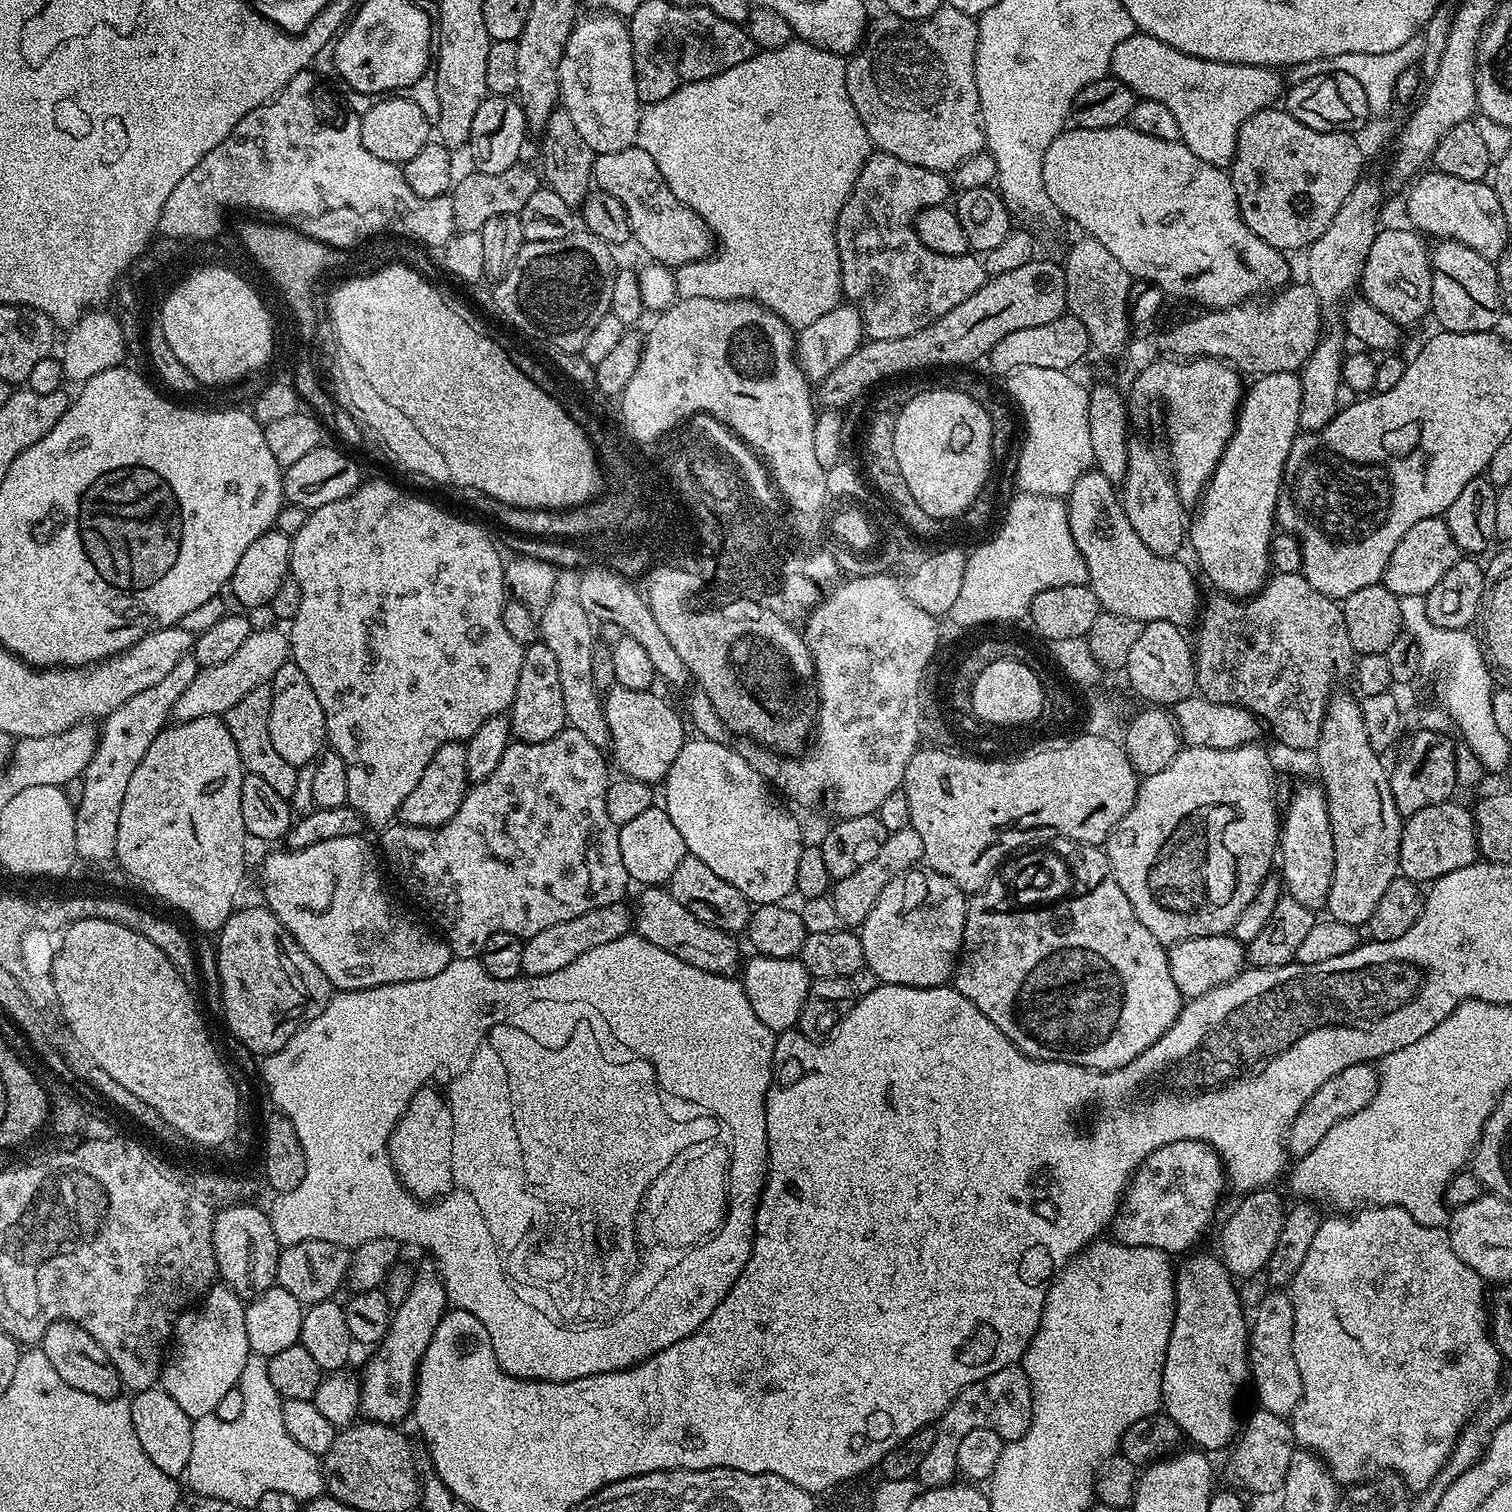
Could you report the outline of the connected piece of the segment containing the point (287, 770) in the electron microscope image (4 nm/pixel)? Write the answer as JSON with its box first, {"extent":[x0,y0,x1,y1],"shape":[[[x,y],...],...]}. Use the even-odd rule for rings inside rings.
{"extent":[222,683,300,798],"shape":[[[271,683],[259,684],[244,695],[239,702],[234,702],[222,719],[230,730],[230,738],[234,738],[234,746],[238,746],[238,754],[242,758],[245,769],[258,778],[266,778],[273,790],[278,790],[286,798],[292,798],[296,787],[300,784],[297,765],[286,762],[278,750],[274,750],[274,742],[270,742],[270,702],[272,701]]]}

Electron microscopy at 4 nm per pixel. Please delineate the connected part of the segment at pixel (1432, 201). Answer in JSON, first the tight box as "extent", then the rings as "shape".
{"extent":[1407,170,1510,262],"shape":[[[1428,170],[1417,175],[1410,187],[1407,223],[1413,229],[1429,237],[1462,242],[1470,246],[1470,250],[1482,254],[1482,258],[1493,262],[1510,243],[1510,230],[1502,214],[1502,202],[1498,202],[1498,194],[1491,183],[1484,180],[1466,182],[1466,178],[1454,178],[1450,174]]]}

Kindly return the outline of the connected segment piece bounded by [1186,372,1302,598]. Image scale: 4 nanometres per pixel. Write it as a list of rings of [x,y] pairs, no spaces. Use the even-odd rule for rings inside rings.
[[[1275,372],[1253,381],[1241,403],[1230,442],[1199,501],[1200,513],[1186,532],[1205,578],[1216,587],[1213,589],[1237,598],[1255,596],[1269,579],[1269,556],[1277,527],[1276,499],[1290,446],[1301,431],[1299,375]]]

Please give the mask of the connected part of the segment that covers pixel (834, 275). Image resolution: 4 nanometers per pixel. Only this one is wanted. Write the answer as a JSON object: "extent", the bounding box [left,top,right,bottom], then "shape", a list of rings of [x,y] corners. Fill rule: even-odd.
{"extent":[638,70,874,330],"shape":[[[726,70],[705,80],[683,84],[681,88],[674,90],[674,94],[662,98],[657,104],[647,105],[640,113],[638,146],[646,150],[650,158],[654,158],[654,166],[662,170],[662,178],[666,178],[672,193],[706,222],[718,245],[706,259],[695,260],[675,269],[677,297],[682,300],[686,298],[756,300],[771,312],[777,312],[787,322],[789,328],[799,330],[810,326],[810,322],[816,321],[817,318],[822,318],[822,314],[830,314],[830,310],[834,310],[837,304],[841,303],[840,255],[836,241],[836,223],[862,166],[873,155],[874,145],[866,134],[866,126],[862,126],[856,112],[768,112],[768,108],[772,108],[772,100],[748,100],[748,76],[744,76],[744,72]]]}

